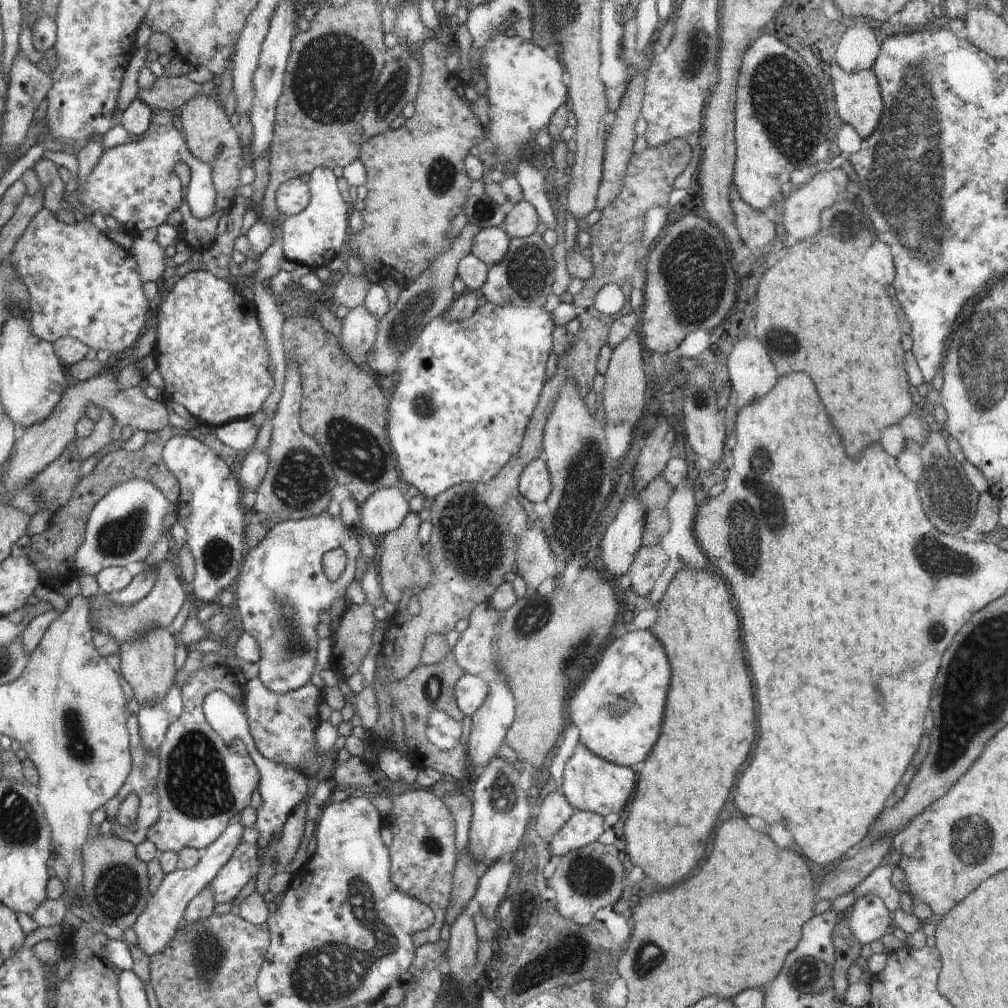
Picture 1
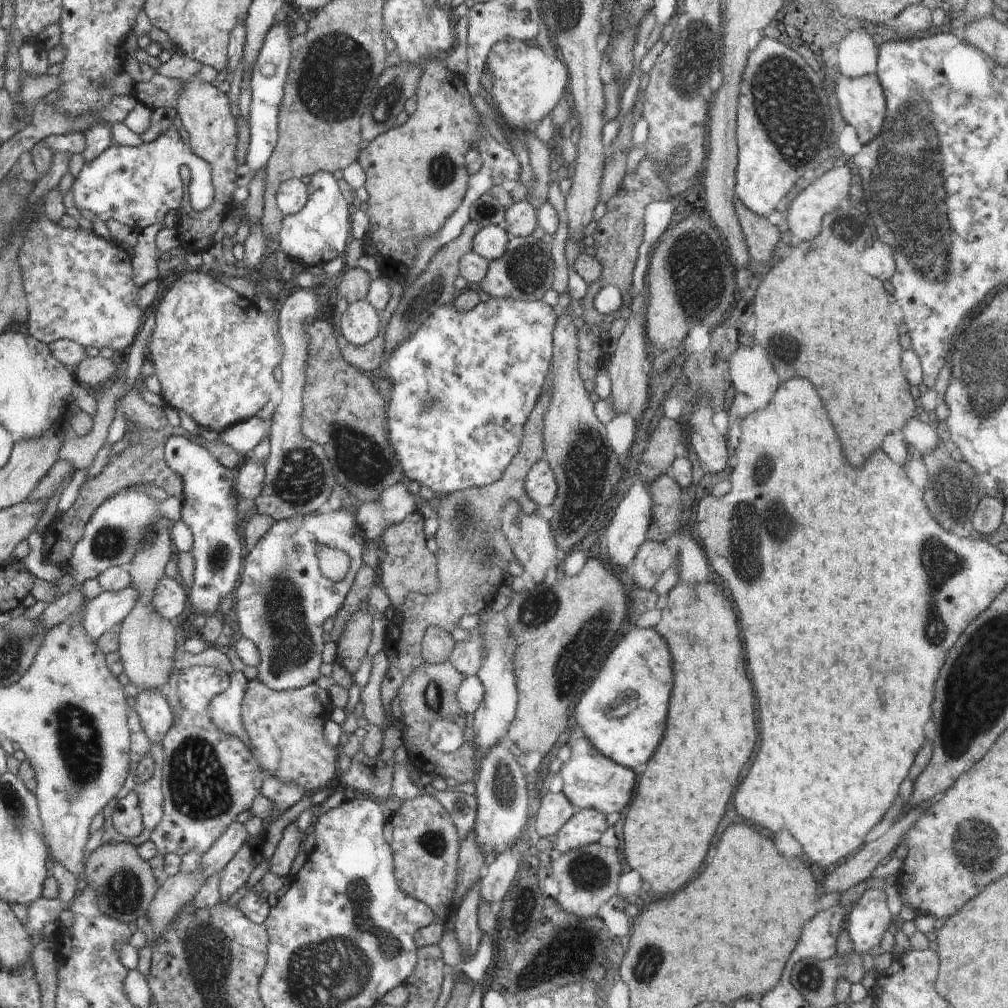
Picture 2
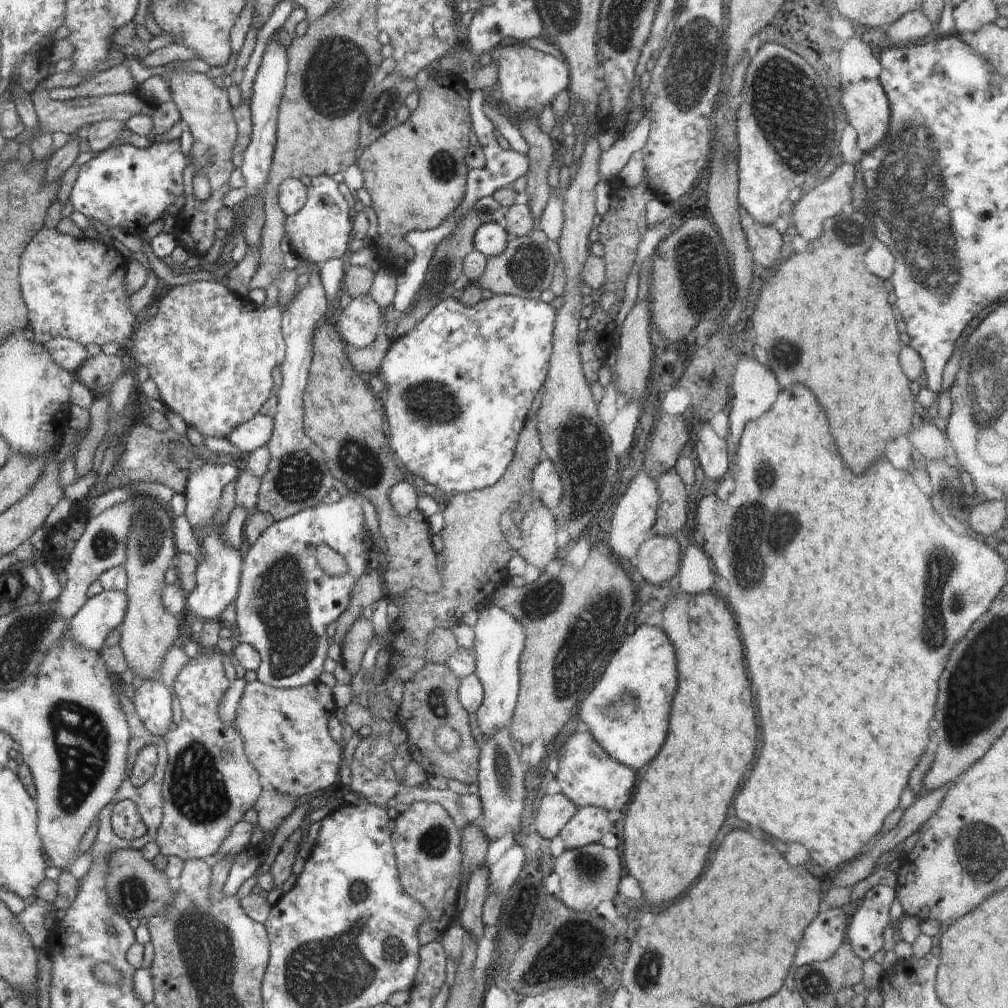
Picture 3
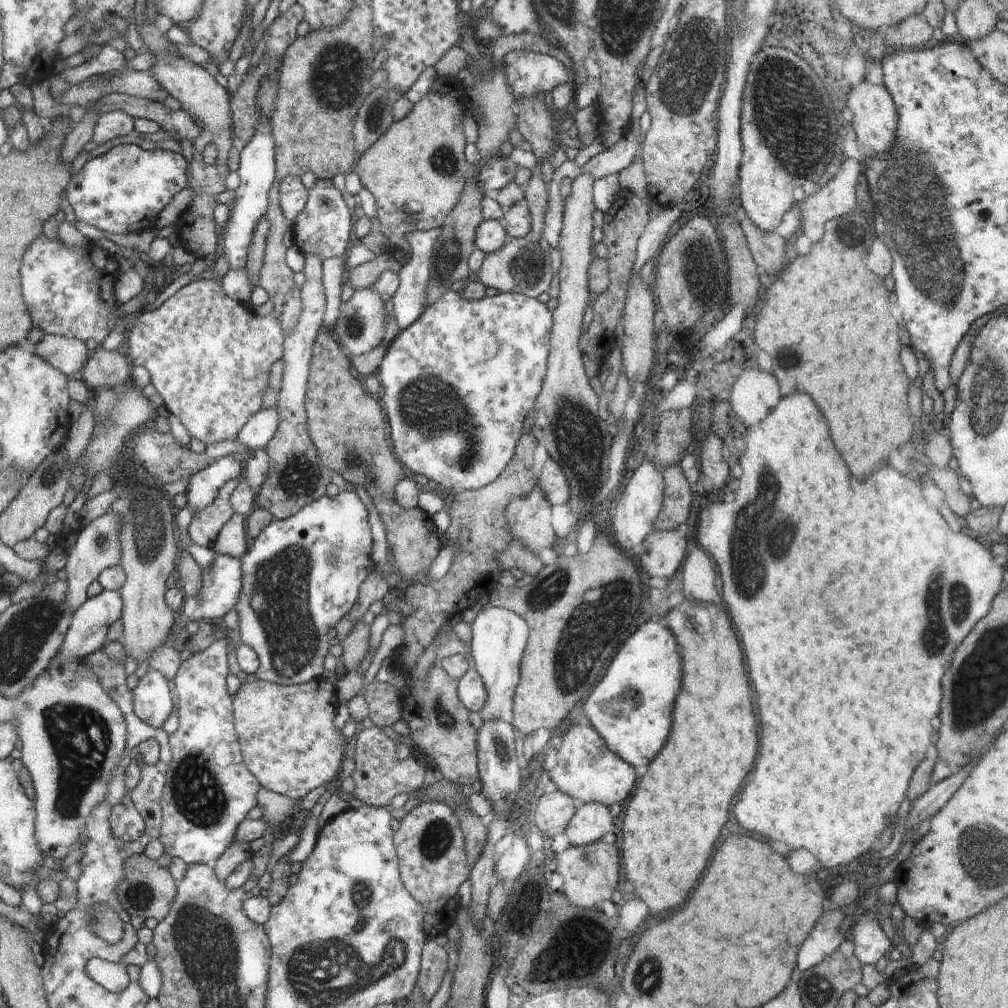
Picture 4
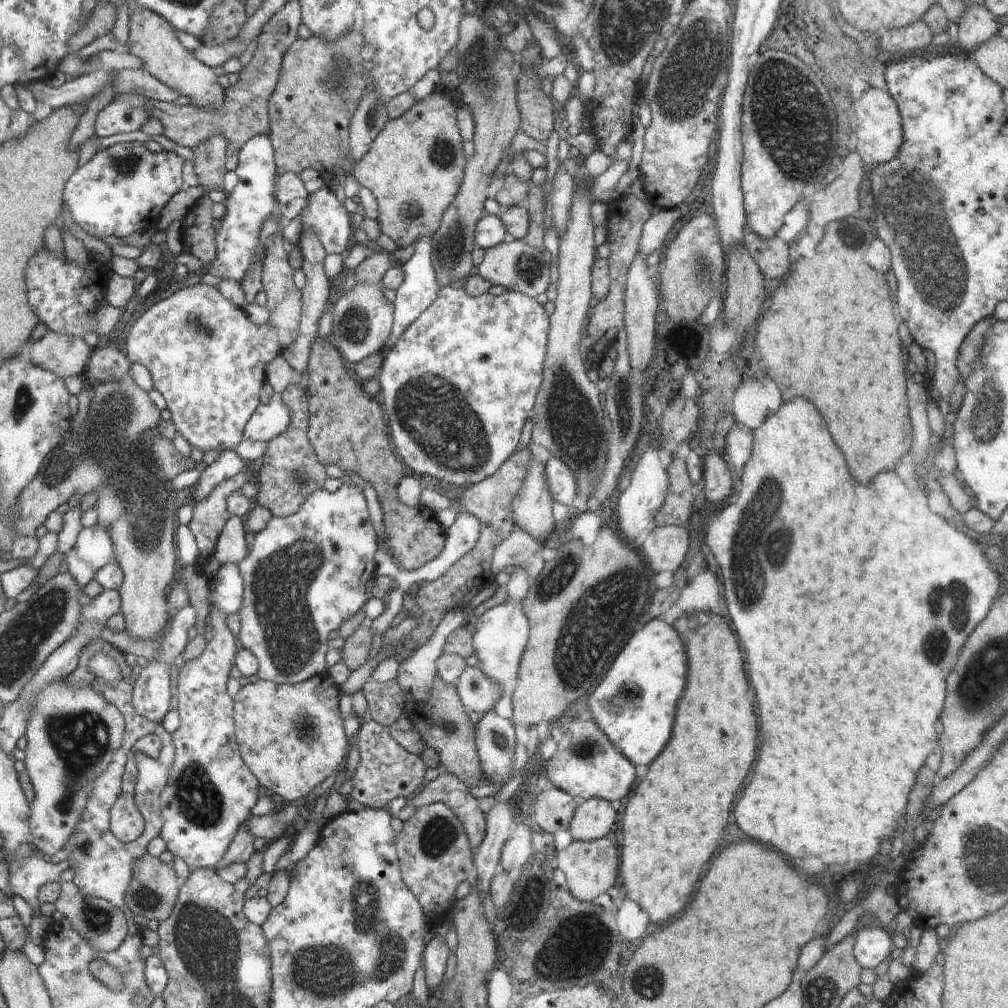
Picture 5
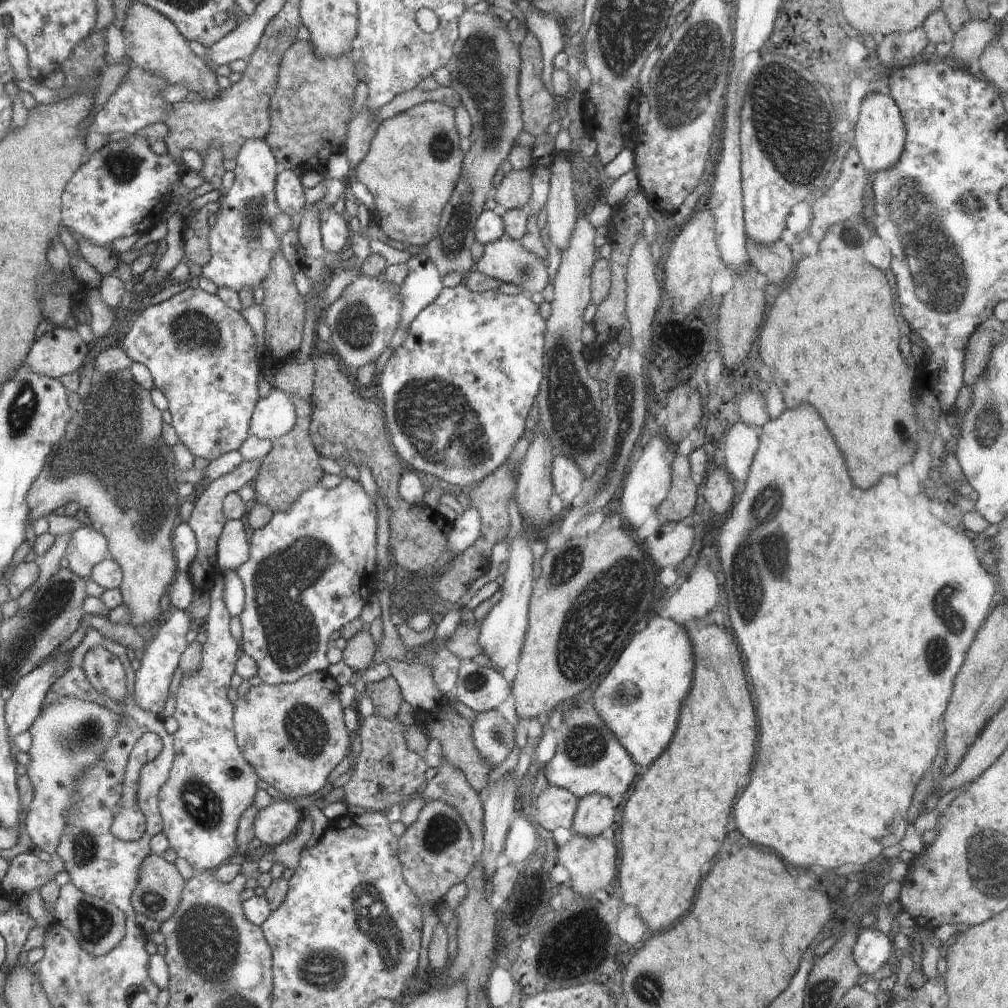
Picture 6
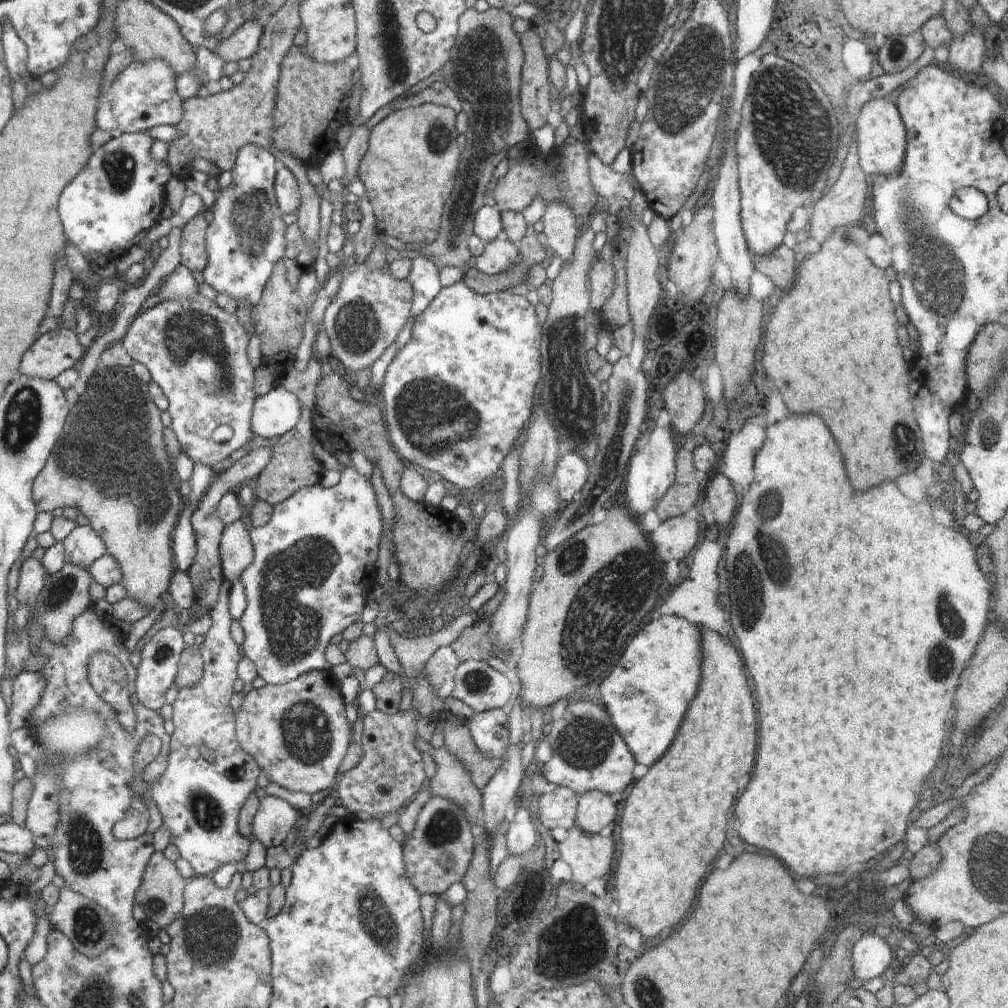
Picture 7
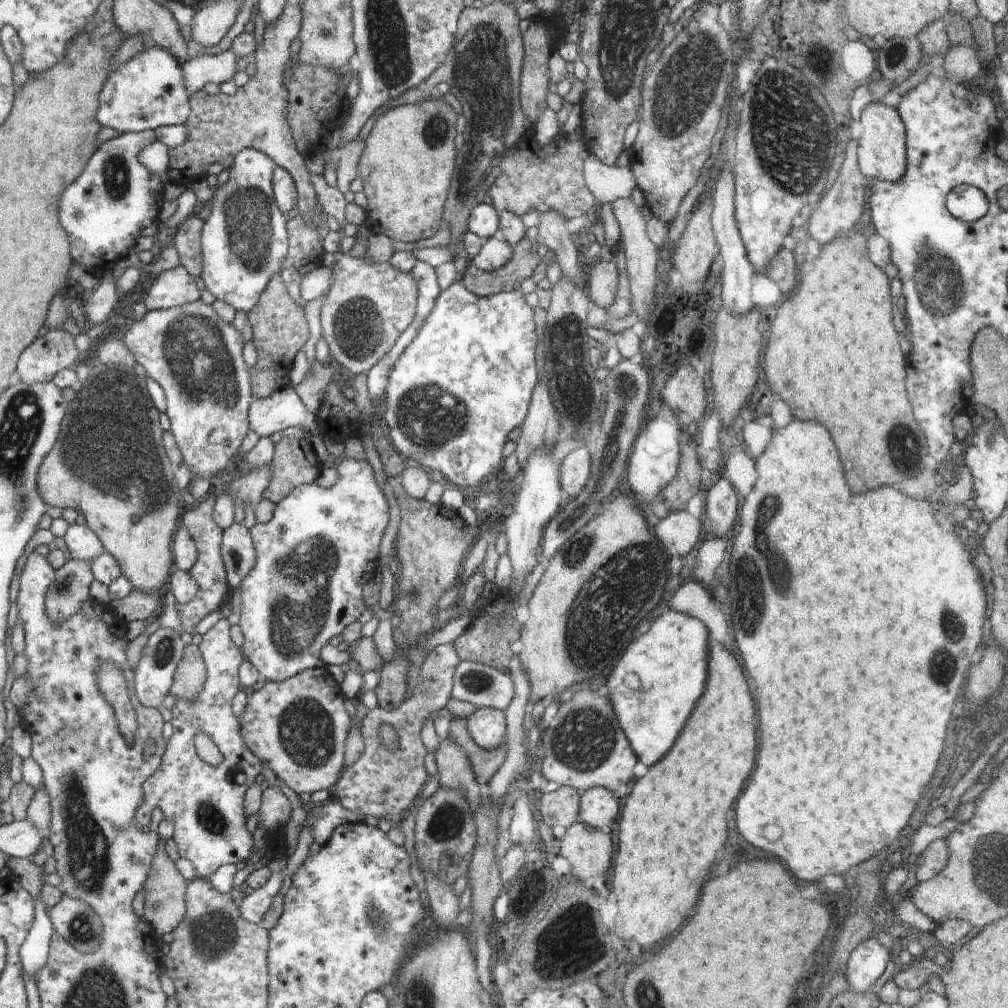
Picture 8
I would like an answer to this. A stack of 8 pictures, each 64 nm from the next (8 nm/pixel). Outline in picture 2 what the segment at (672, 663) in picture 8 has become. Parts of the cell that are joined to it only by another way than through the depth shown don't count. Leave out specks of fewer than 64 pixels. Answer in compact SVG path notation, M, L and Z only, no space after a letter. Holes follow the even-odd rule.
M652 628L630 630L620 640L620 644L610 652L604 668L599 670L598 676L580 697L575 707L574 717L584 731L584 737L588 738L603 756L625 768L633 769L648 762L664 736L668 702L670 702L670 692L672 692L672 682L674 682L672 678L674 678L672 658L670 658L666 640L662 640L662 636Z

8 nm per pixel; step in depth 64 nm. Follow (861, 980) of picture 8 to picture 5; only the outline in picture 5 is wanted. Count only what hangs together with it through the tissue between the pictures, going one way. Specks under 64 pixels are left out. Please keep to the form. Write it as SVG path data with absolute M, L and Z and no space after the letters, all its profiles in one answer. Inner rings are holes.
M877 924L867 927L859 925L853 933L856 939L853 946L854 958L863 969L875 970L882 960L890 958L895 947L893 934L888 934Z

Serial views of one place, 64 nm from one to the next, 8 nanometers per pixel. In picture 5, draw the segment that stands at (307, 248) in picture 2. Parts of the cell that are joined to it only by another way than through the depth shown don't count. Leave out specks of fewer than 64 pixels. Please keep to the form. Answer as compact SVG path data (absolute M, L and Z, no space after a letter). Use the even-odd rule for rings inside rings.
M327 185L310 192L308 196L308 206L302 210L302 231L314 230L322 248L326 254L341 254L356 239L356 231L352 224L350 224L350 213L346 211L344 205L339 202L337 196Z

